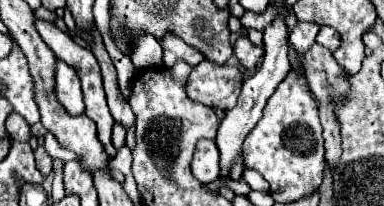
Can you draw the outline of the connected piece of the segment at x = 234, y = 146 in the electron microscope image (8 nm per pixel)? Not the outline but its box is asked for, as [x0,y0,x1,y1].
[216,19,290,179]

